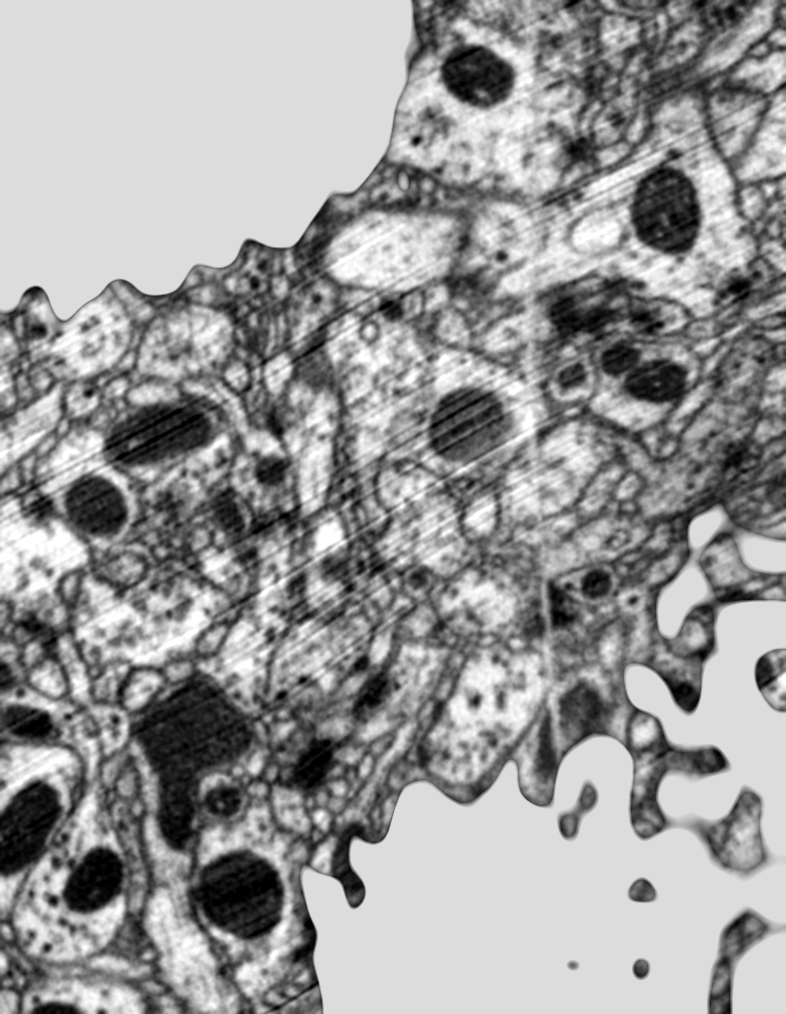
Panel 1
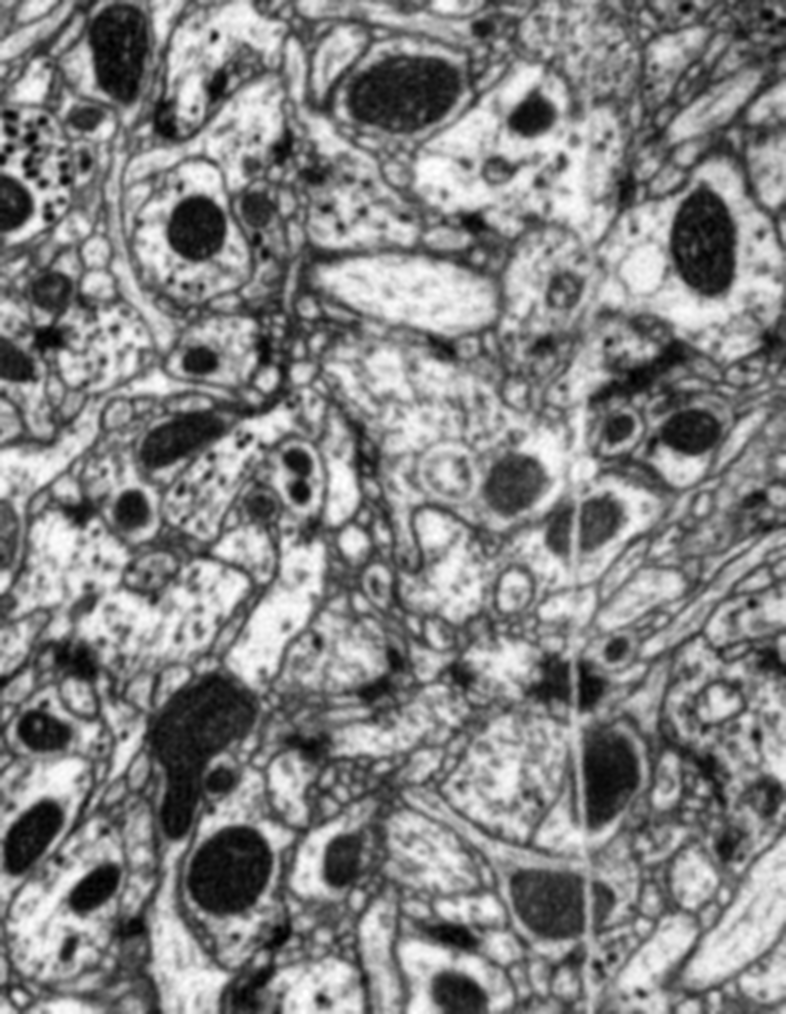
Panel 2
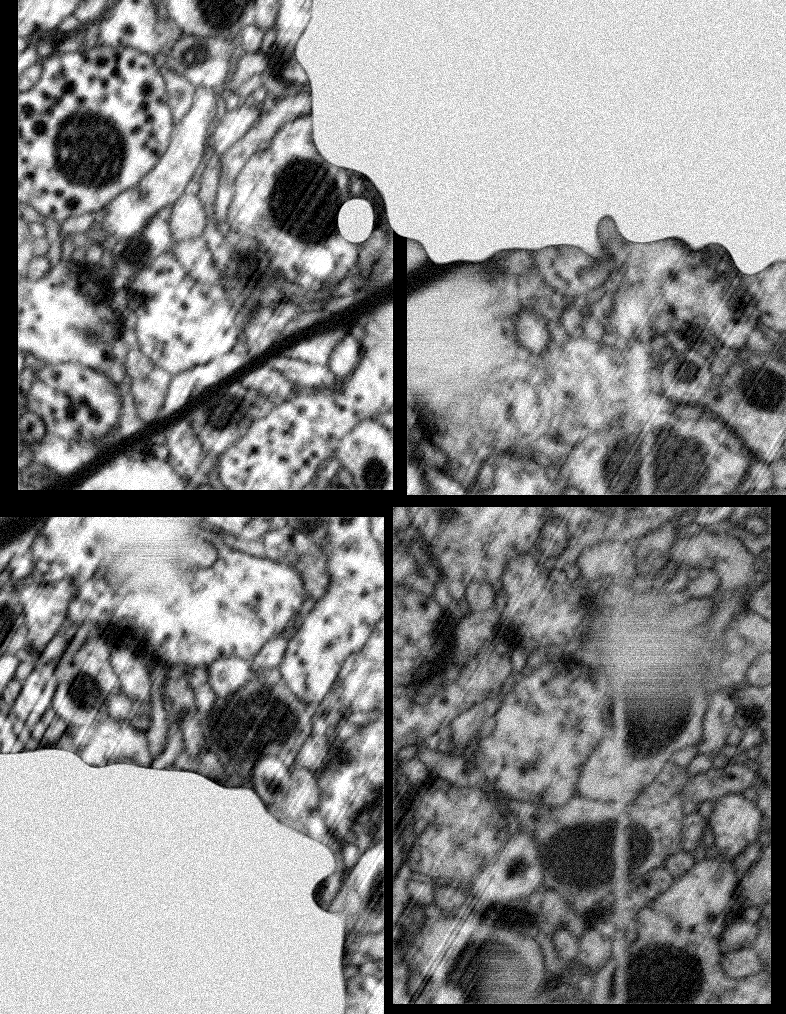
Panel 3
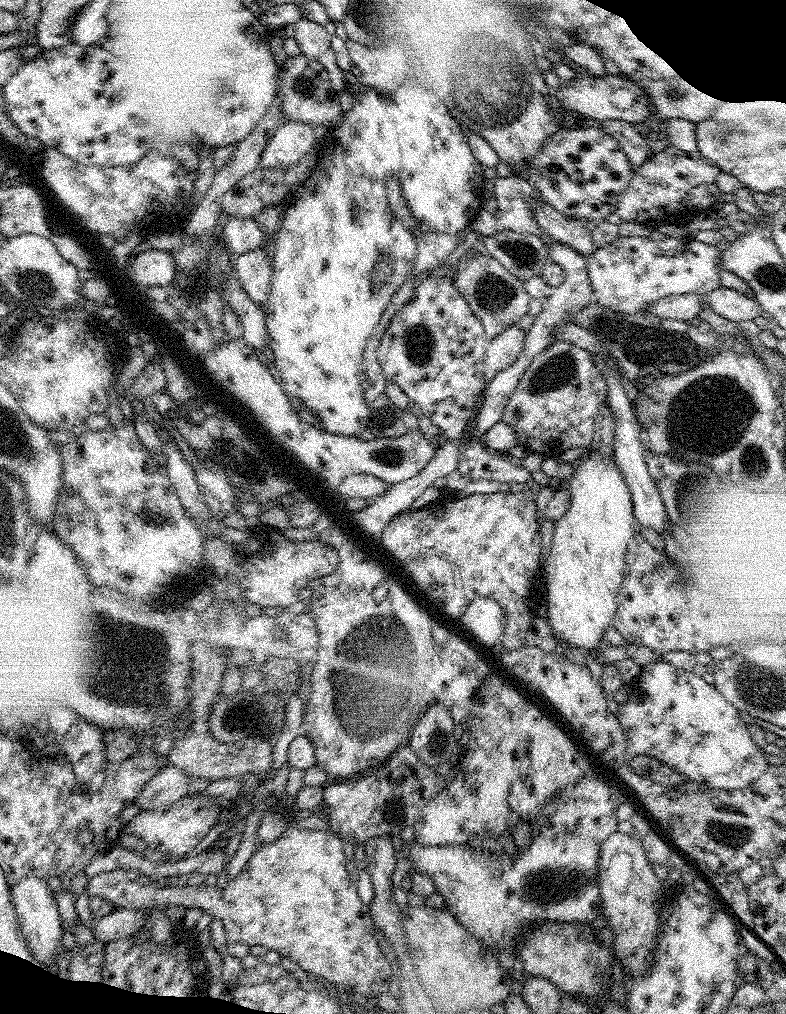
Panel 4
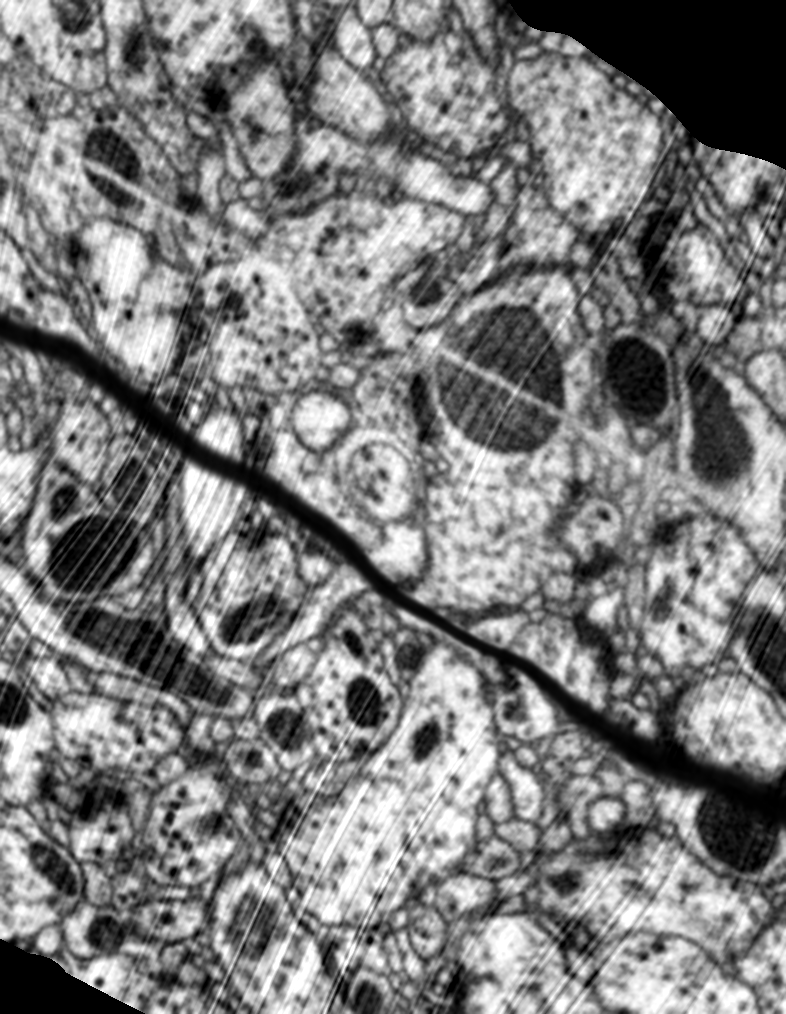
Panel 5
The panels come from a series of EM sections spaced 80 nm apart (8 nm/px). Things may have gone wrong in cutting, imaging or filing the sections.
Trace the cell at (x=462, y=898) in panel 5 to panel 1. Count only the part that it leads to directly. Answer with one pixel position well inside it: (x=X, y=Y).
(x=46, y=677)

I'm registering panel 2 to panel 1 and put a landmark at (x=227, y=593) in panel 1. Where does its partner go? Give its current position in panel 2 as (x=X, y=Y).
(x=253, y=579)

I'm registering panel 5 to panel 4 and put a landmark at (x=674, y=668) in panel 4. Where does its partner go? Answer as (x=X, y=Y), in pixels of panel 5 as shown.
(x=143, y=383)

